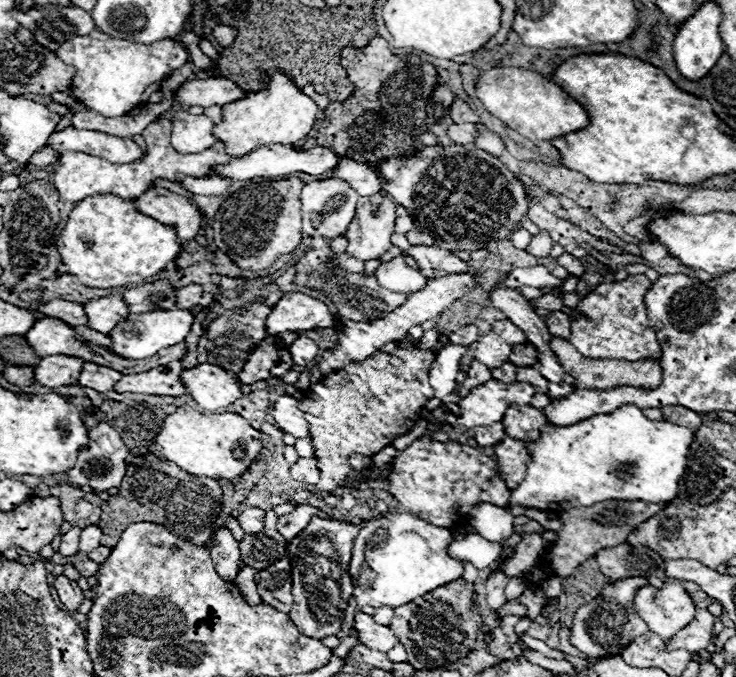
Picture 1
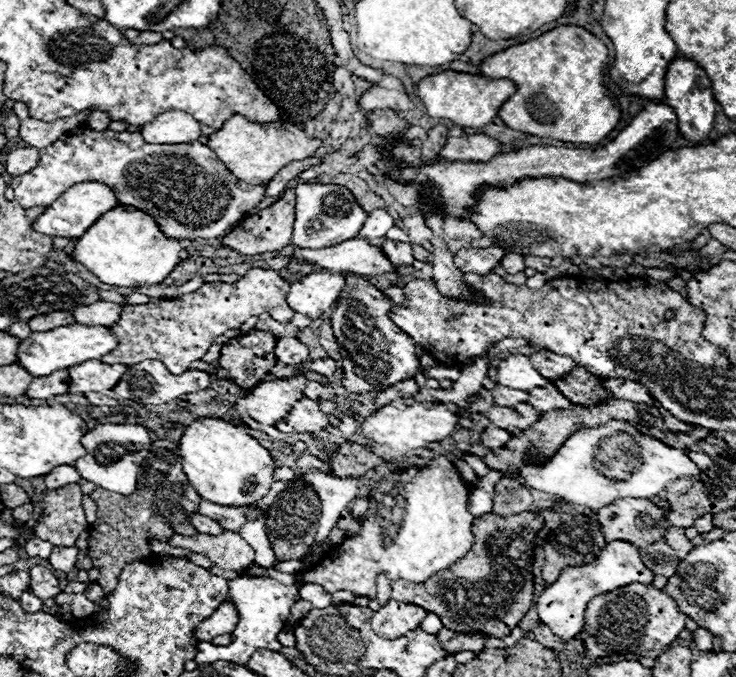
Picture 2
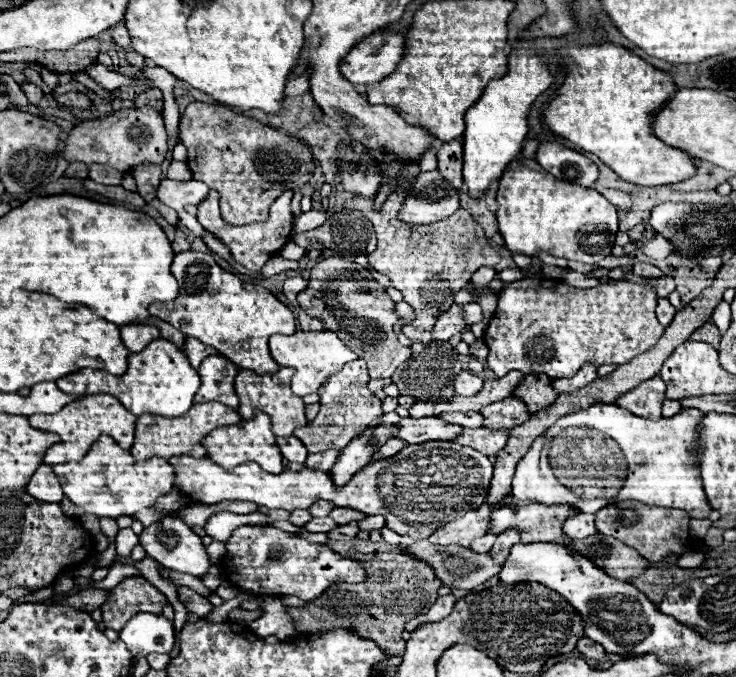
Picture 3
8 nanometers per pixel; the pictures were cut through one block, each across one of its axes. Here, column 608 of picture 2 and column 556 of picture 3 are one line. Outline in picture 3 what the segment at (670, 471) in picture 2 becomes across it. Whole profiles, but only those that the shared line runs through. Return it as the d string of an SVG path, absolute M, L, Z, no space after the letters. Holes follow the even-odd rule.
M592 404L592 406L586 408L586 410L574 410L574 412L566 414L566 416L562 416L560 420L556 420L554 426L550 426L542 436L538 436L538 438L534 440L532 448L528 450L528 454L518 462L516 474L514 474L514 480L512 480L512 496L518 498L518 500L524 500L524 502L526 502L526 500L544 502L544 504L560 504L560 502L564 502L564 504L572 504L572 506L576 506L580 512L588 512L588 514L596 514L600 508L604 508L604 506L608 506L608 504L614 504L614 502L638 500L638 502L644 502L644 504L650 504L650 506L664 506L664 508L678 508L678 510L684 510L690 518L708 518L708 514L712 512L712 506L710 506L710 502L708 502L708 498L706 498L706 492L704 492L704 488L702 488L700 468L698 468L698 460L700 460L700 458L696 458L696 454L698 454L698 444L696 444L696 442L698 442L698 424L702 422L702 418L704 418L704 412L700 412L700 410L682 410L682 412L676 414L674 418L648 420L648 418L634 416L630 410L620 408L620 406L616 406L616 404ZM554 460L566 460L566 464L562 466L564 470L560 470L560 464L554 462ZM570 466L578 466L578 472L574 472L574 474L578 474L580 478L584 478L582 484L588 484L588 488L590 488L590 486L592 486L592 488L602 488L602 490L608 490L608 488L610 488L610 490L616 490L616 496L600 494L600 498L580 498L578 494L572 492L570 486L564 486L564 482L562 482L566 470L572 470Z

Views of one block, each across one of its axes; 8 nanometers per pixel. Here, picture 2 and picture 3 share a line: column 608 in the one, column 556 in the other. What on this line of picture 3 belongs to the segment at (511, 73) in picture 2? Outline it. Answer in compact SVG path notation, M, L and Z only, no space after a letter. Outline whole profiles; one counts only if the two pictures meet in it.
M616 44L560 50L560 58L562 62L566 62L568 74L564 86L560 86L556 91L558 97L549 102L542 112L542 118L552 132L584 148L586 152L596 154L608 168L612 168L622 180L630 184L640 184L640 186L678 184L696 174L696 160L690 154L686 154L680 148L664 144L652 132L652 118L664 106L664 102L668 102L678 90L670 74L656 70L640 56L634 56L630 50Z

